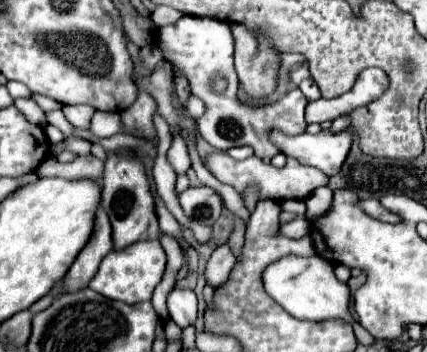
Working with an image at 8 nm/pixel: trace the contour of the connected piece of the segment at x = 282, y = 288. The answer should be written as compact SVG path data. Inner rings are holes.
M288 254L264 270L264 290L272 300L276 300L288 314L298 320L328 320L328 318L344 318L346 322L354 322L348 310L350 290L348 284L340 282L334 276L332 264L320 256L294 256Z

